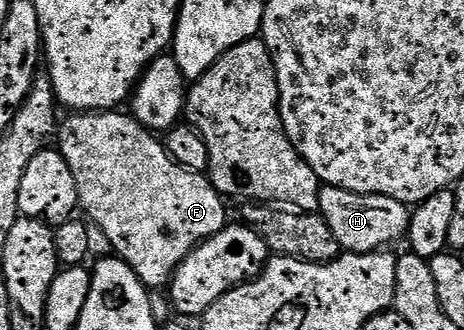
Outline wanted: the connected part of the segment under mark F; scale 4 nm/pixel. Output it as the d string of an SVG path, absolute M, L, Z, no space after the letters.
M103 110L101 112L84 112L81 114L70 114L66 121L61 121L60 127L56 132L56 148L61 152L64 162L68 162L68 170L72 170L72 178L76 178L76 190L78 191L78 203L81 211L86 211L89 223L100 226L104 230L107 245L116 253L118 259L124 261L137 274L147 289L165 289L174 278L174 272L184 262L184 258L197 244L215 236L220 229L227 227L226 204L221 192L214 189L213 184L203 173L189 172L182 168L178 163L166 153L166 145L149 128L145 128L141 122L135 120L133 115L122 113L122 110Z

